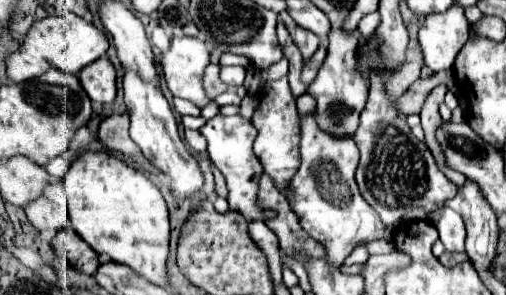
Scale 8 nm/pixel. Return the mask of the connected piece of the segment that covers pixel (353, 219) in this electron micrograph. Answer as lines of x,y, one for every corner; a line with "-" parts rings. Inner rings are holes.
305,116
301,118
299,154
301,166
281,194
297,214
301,228
325,248
325,262
329,266
341,268
357,244
393,236
393,228
385,228
377,212
373,212
373,208
359,194
355,184
359,150
353,140
337,140
327,136
317,128
313,116

